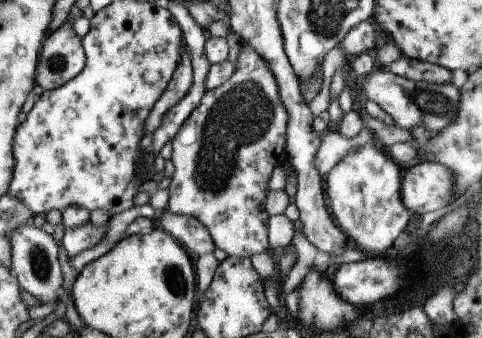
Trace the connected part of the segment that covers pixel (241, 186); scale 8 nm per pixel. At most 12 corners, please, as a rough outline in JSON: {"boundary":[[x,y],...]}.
{"boundary":[[243,43],[170,140],[166,210],[227,257],[270,252],[289,162],[273,73]]}

